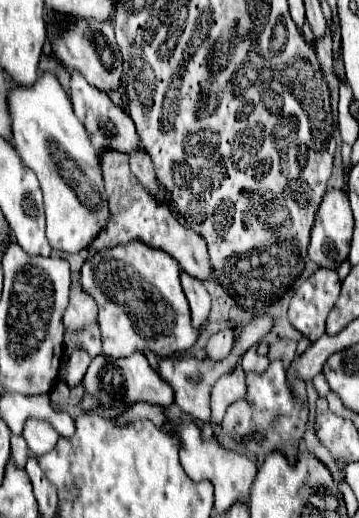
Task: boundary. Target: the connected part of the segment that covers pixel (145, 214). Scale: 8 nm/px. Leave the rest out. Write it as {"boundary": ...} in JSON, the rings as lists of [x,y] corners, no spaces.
{"boundary":[[[107,151],[107,155],[101,155],[101,169],[105,179],[105,191],[109,195],[111,219],[101,235],[93,241],[93,247],[107,249],[137,239],[143,241],[147,247],[169,253],[189,275],[197,279],[213,279],[213,267],[207,257],[207,245],[203,237],[199,237],[193,229],[181,225],[167,205],[159,205],[155,199],[151,199],[151,195],[147,195],[143,185],[129,169],[129,155]]]}

